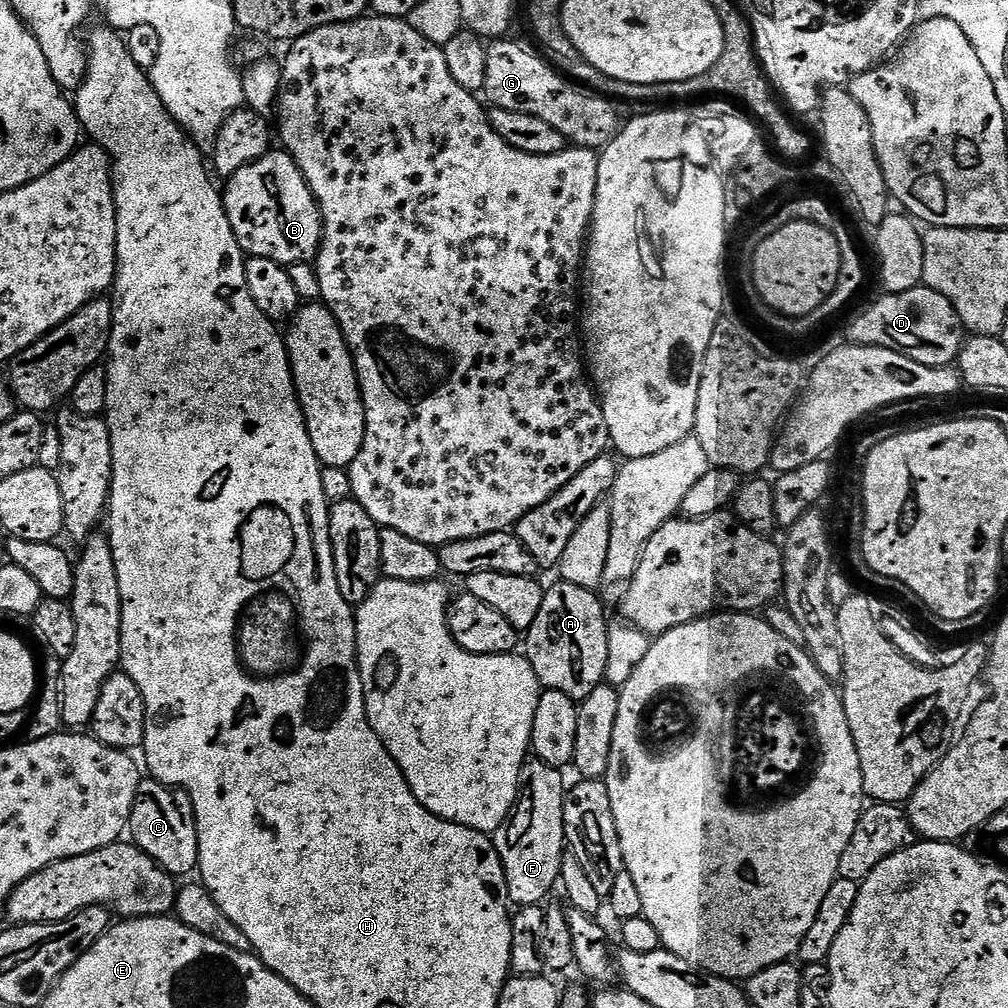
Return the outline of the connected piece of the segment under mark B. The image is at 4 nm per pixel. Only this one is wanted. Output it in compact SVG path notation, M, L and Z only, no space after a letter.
M270 150L262 158L250 162L250 166L242 166L234 175L227 177L223 185L222 195L226 218L230 218L230 226L234 230L234 238L243 250L245 257L257 256L270 258L270 262L282 265L297 264L303 260L315 261L316 251L320 248L320 207L306 182L306 178L298 170L291 156L283 150Z

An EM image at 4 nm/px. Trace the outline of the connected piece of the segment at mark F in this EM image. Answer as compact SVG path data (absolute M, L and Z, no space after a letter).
M529 758L520 771L520 795L504 827L494 834L494 843L504 867L508 899L513 905L543 905L552 887L560 884L560 867L564 861L565 773L546 762Z

